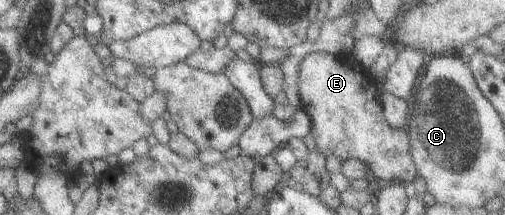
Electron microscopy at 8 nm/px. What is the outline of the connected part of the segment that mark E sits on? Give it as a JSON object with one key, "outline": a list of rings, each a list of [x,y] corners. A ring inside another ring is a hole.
{"outline":[[[326,51],[306,54],[298,64],[297,94],[300,108],[310,119],[309,135],[314,139],[314,151],[342,161],[361,161],[366,165],[374,187],[388,181],[409,183],[417,176],[409,154],[407,130],[391,128],[386,123],[376,81],[367,68],[356,63],[350,55],[334,55]]]}

